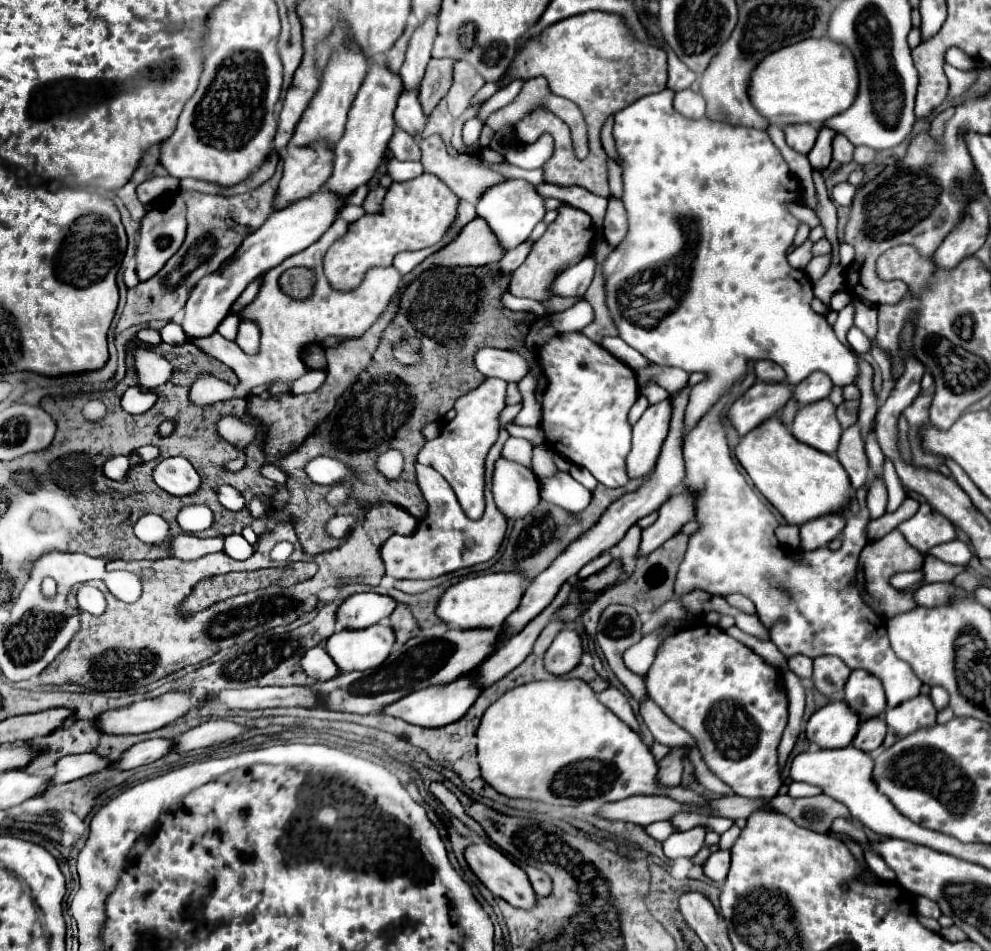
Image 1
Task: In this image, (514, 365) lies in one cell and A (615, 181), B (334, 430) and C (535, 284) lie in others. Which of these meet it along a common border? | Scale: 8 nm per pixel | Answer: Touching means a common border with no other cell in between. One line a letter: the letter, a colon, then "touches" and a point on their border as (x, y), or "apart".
A: apart
B: touches (475, 363)
C: apart

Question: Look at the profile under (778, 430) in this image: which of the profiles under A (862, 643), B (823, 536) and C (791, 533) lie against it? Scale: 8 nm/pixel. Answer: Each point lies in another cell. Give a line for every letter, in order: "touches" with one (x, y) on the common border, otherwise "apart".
A: touches (736, 459)
B: touches (823, 515)
C: touches (793, 524)

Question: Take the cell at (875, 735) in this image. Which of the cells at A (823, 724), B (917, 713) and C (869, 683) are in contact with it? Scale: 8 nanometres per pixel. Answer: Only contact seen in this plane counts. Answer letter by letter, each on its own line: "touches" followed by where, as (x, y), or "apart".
A: touches (856, 732)
B: touches (885, 722)
C: touches (872, 718)

